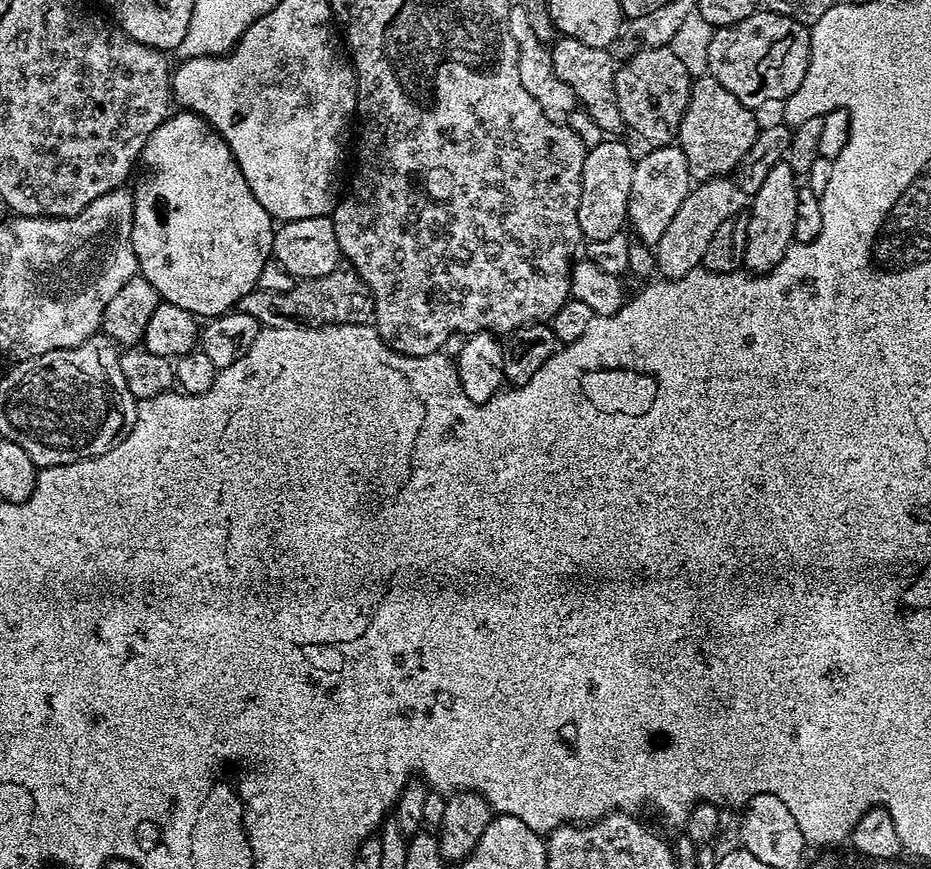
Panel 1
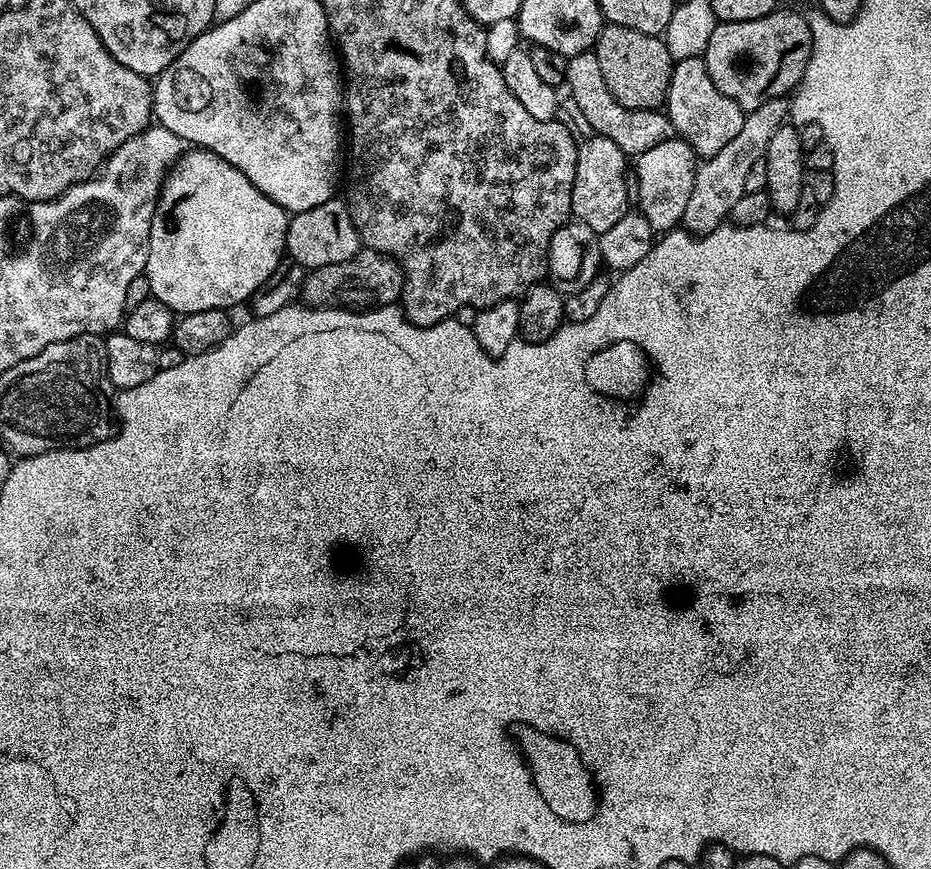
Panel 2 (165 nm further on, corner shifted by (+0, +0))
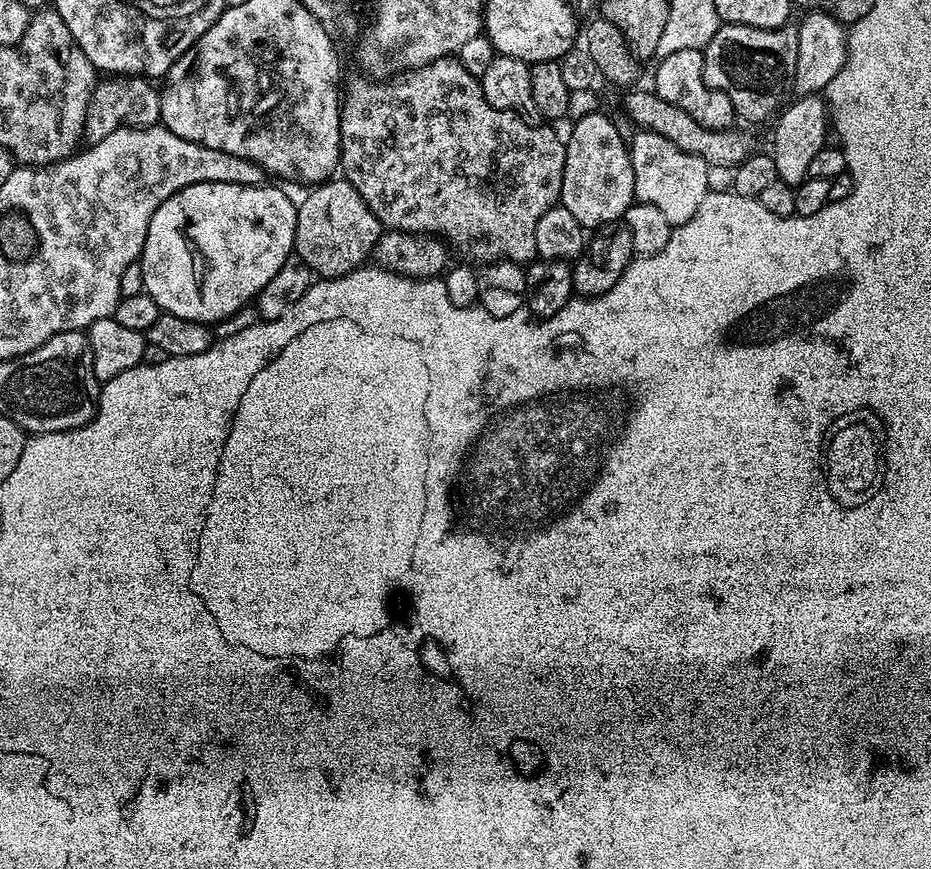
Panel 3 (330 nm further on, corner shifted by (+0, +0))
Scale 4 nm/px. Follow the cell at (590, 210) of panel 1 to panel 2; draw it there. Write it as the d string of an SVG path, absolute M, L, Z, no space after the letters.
M595 134L576 149L576 173L572 187L572 216L577 221L590 226L597 234L610 230L610 226L618 223L625 212L629 211L630 172L624 169L626 157L610 138L602 138Z

